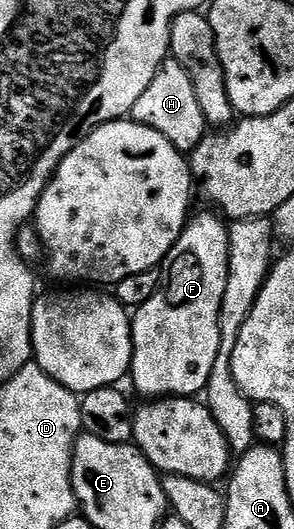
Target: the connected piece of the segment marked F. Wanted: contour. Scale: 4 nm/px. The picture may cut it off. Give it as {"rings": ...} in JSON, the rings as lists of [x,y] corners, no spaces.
{"rings":[[[209,211],[196,212],[186,222],[159,268],[161,288],[151,301],[136,308],[131,319],[131,380],[134,389],[149,401],[200,396],[215,366],[221,344],[223,293],[229,276],[229,228],[220,214]]]}

